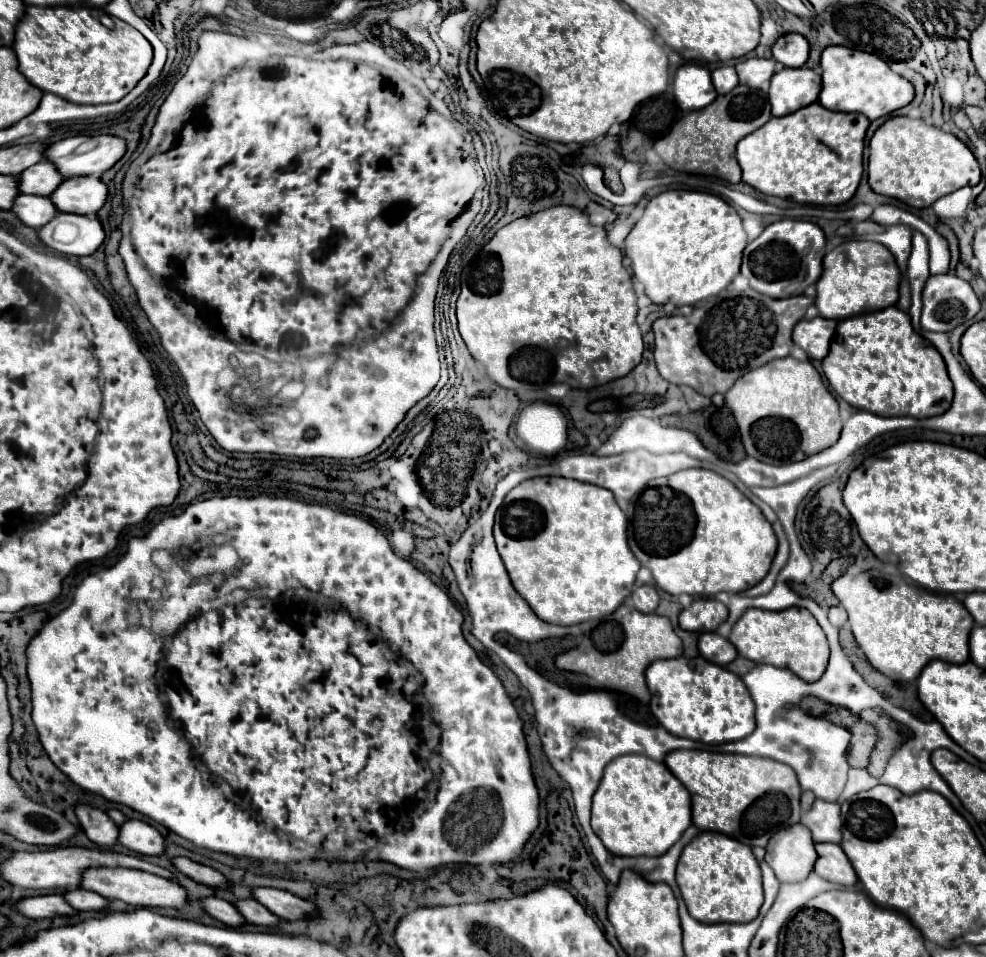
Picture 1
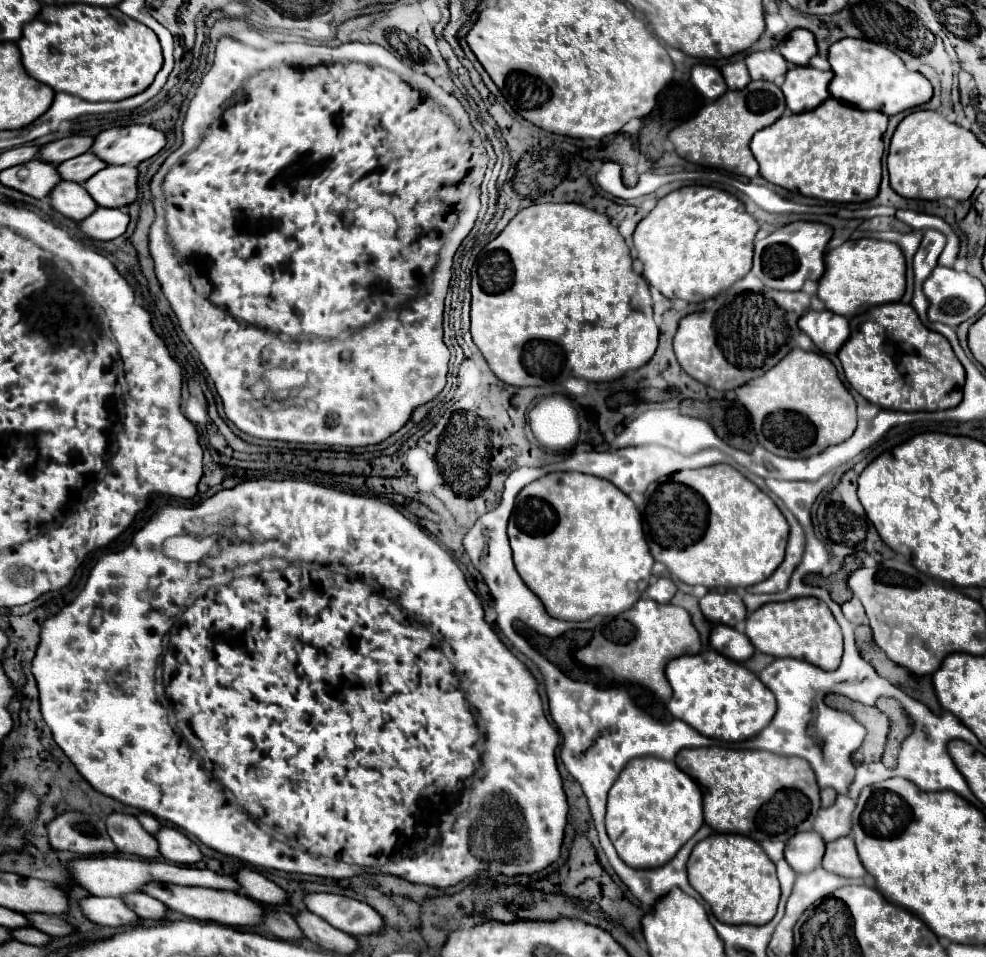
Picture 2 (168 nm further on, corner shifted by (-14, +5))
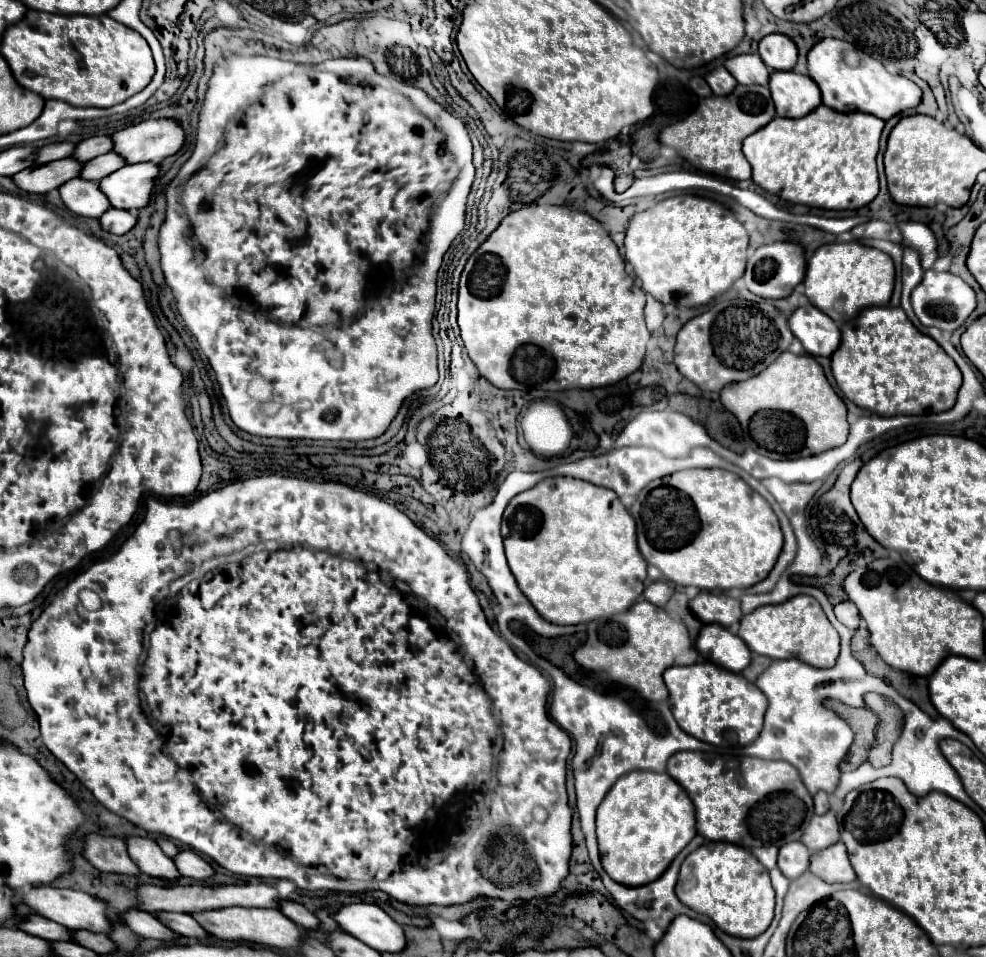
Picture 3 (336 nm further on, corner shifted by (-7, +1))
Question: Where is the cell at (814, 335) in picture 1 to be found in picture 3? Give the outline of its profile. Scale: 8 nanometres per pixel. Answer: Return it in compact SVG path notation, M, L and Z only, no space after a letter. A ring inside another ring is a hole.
M811 304L791 314L789 328L811 356L831 356L841 344L839 326Z

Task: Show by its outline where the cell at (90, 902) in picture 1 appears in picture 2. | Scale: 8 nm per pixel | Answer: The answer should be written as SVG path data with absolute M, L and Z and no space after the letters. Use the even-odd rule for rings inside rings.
M136 892L136 894L130 894L130 896L122 896L124 904L136 912L140 918L150 918L150 920L158 920L164 916L166 912L166 906L154 898L150 898L148 894L144 892Z

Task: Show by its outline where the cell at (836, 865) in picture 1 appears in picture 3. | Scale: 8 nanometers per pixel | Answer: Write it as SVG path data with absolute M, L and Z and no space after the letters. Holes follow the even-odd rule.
M837 842L821 852L815 852L810 859L807 872L813 872L821 880L831 882L853 882L857 876L851 868L851 862L847 858L847 850L843 842Z

